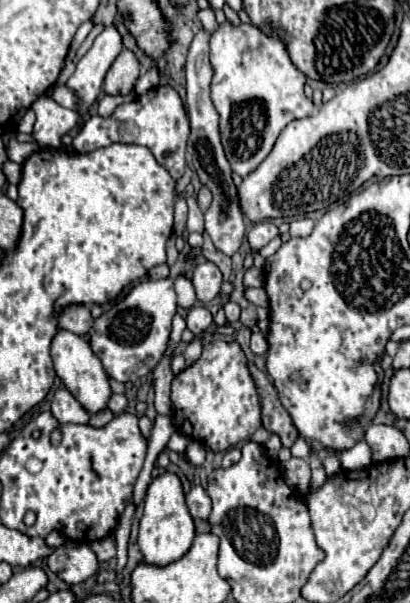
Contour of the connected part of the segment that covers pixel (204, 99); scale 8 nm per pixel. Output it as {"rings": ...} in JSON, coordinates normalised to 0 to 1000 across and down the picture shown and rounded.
{"rings":[[[485,48],[476,58],[461,91],[456,91],[456,187],[466,197],[466,224],[456,237],[456,257],[485,287],[485,297],[510,317],[520,320],[520,337],[500,353],[500,383],[510,386],[520,406],[544,416],[549,423],[568,426],[578,413],[588,410],[593,390],[598,390],[598,370],[593,357],[578,337],[578,310],[563,300],[563,277],[539,244],[539,224],[534,224],[534,187],[520,177],[515,167],[515,131],[520,131],[520,108],[510,101],[510,65],[515,55],[500,48]]]}

